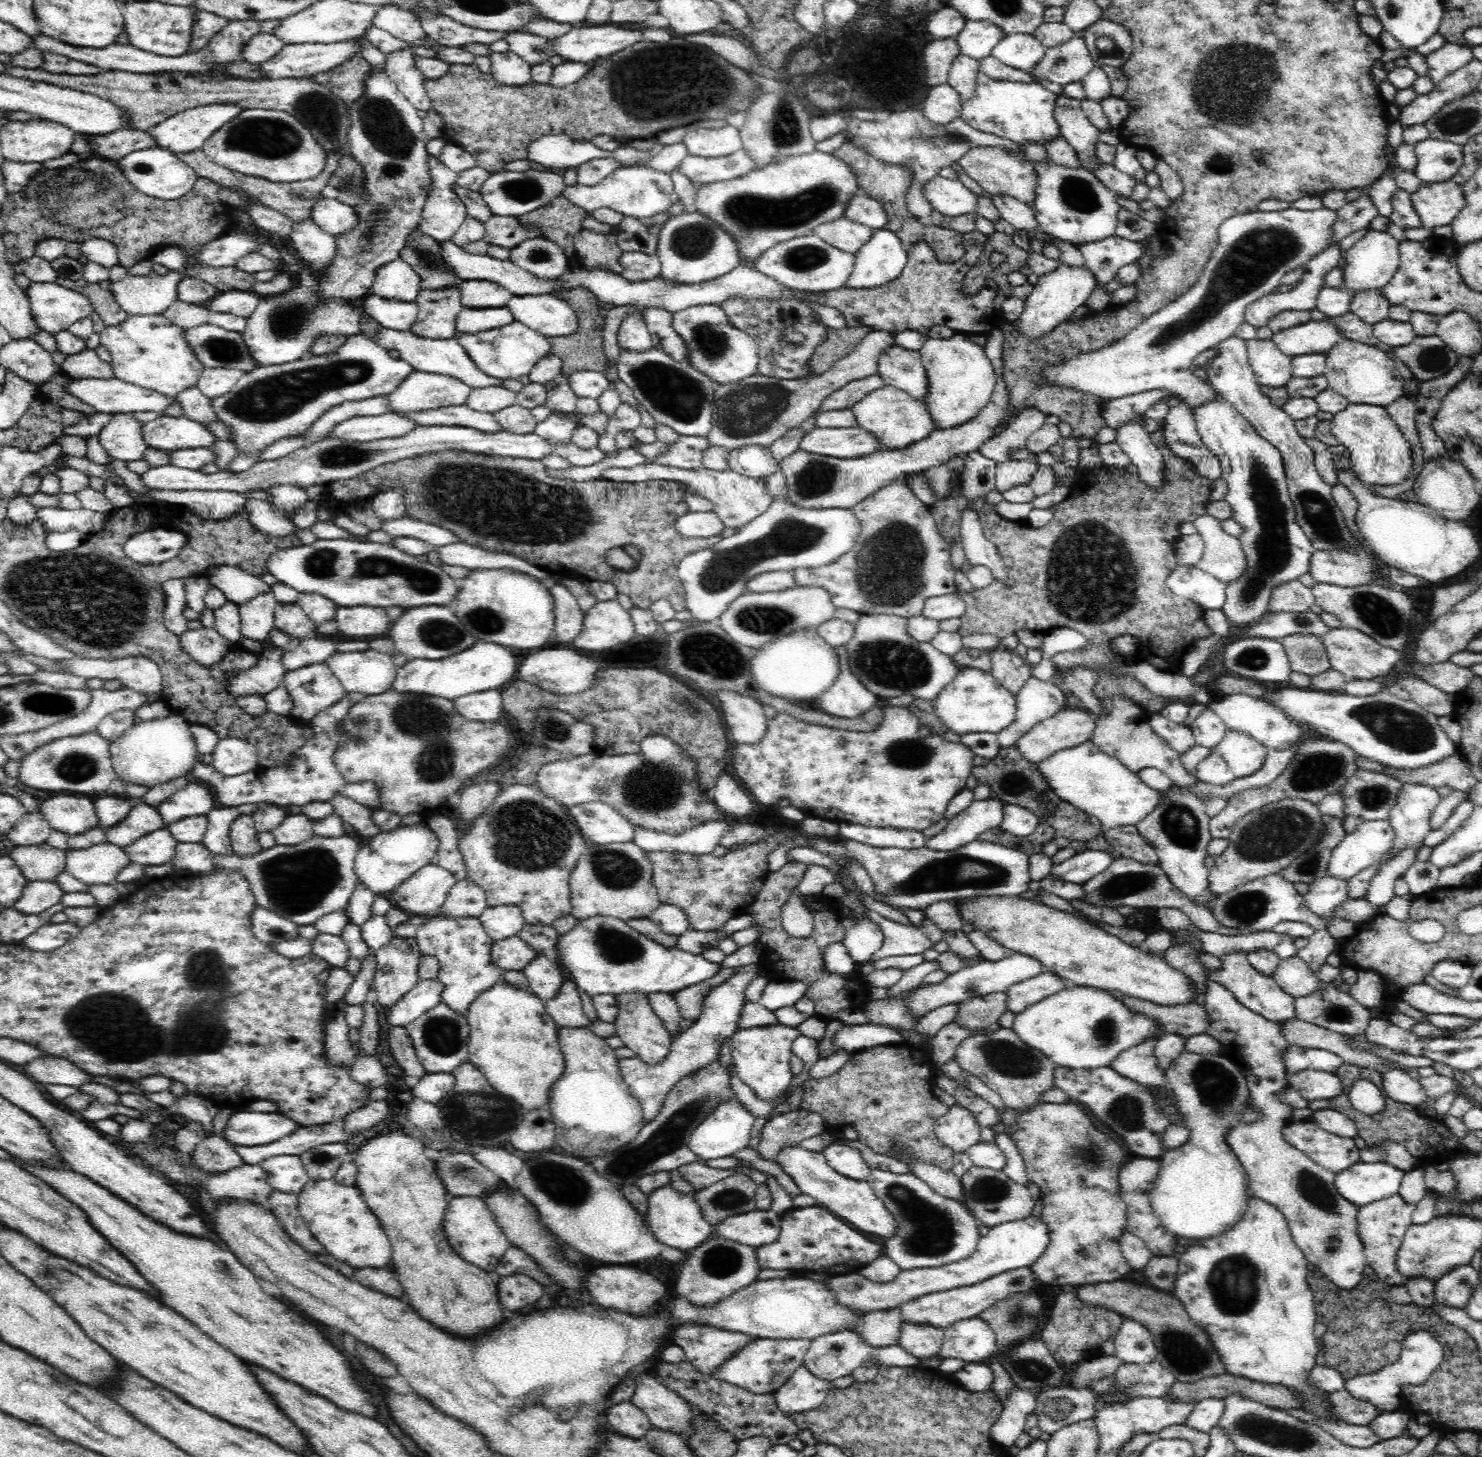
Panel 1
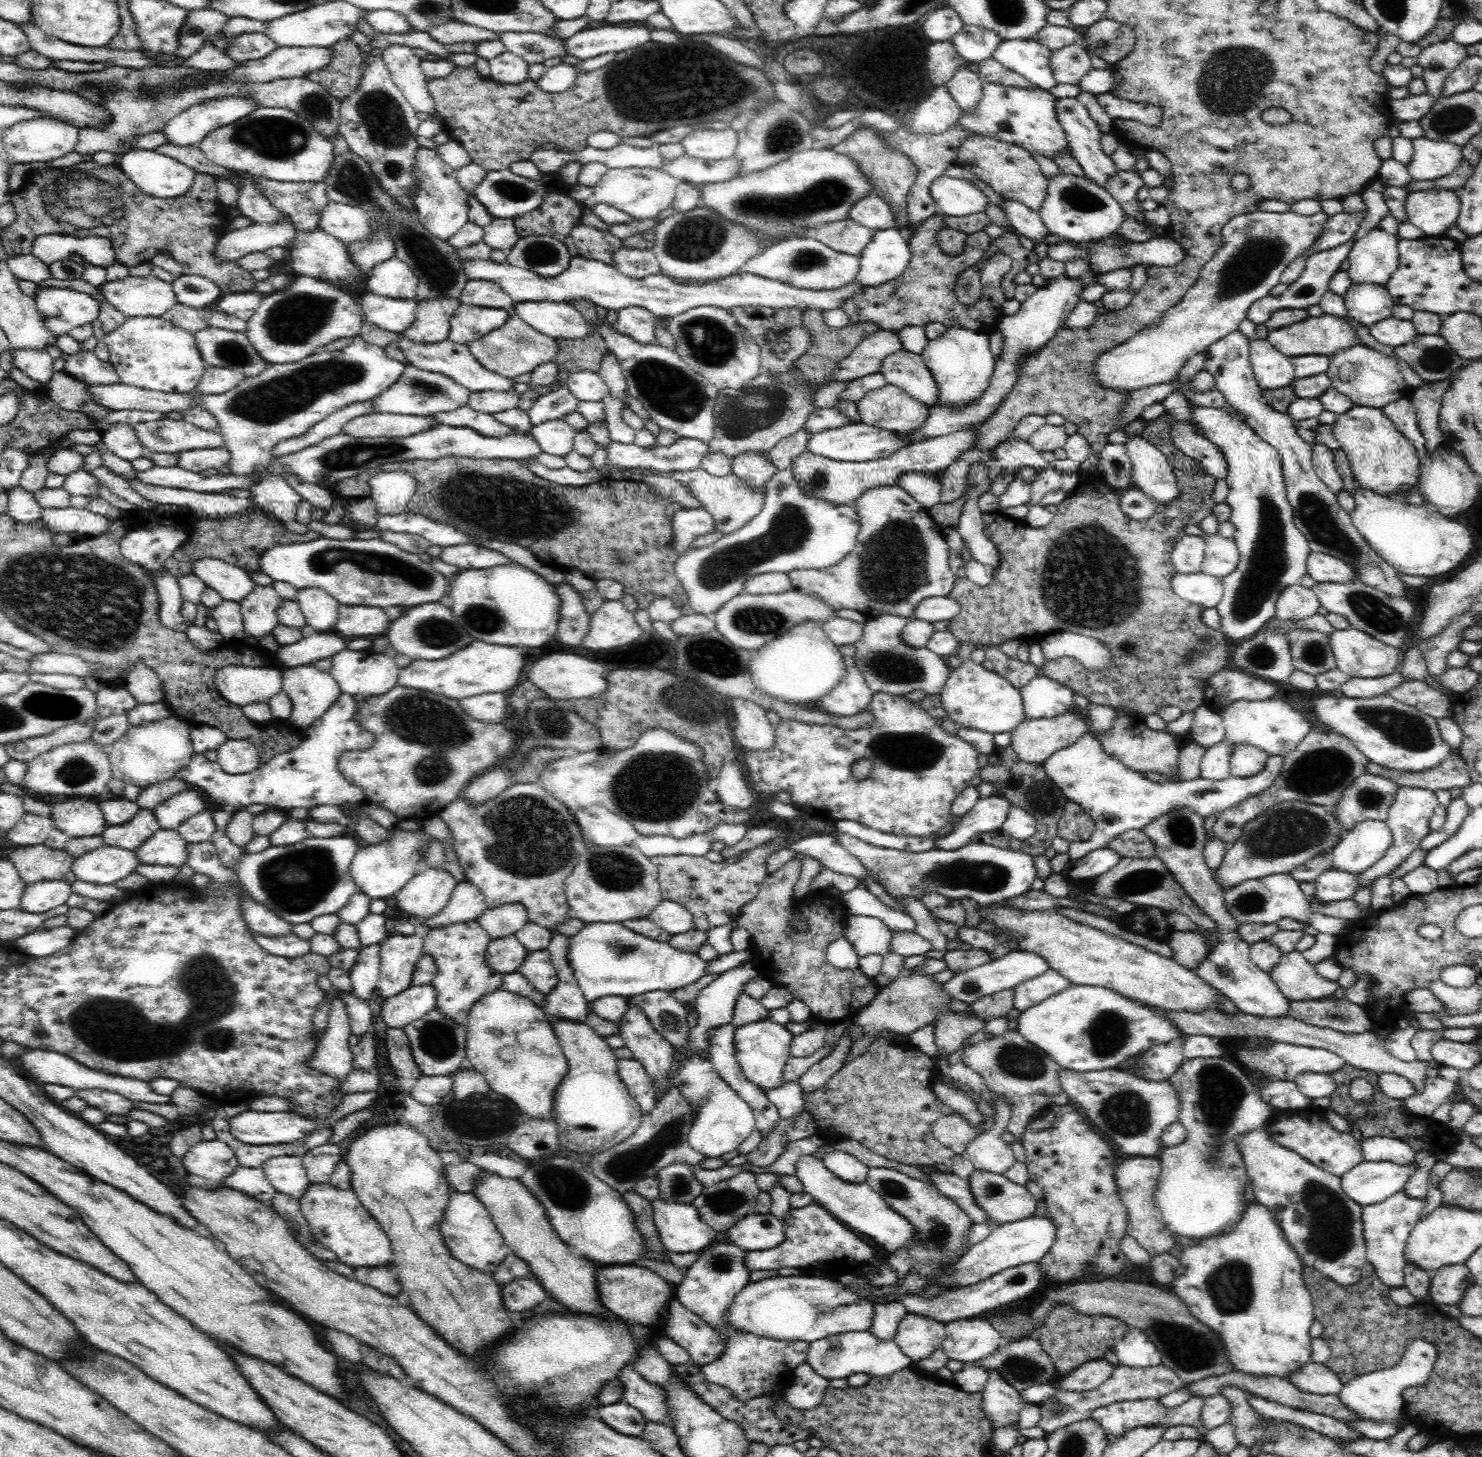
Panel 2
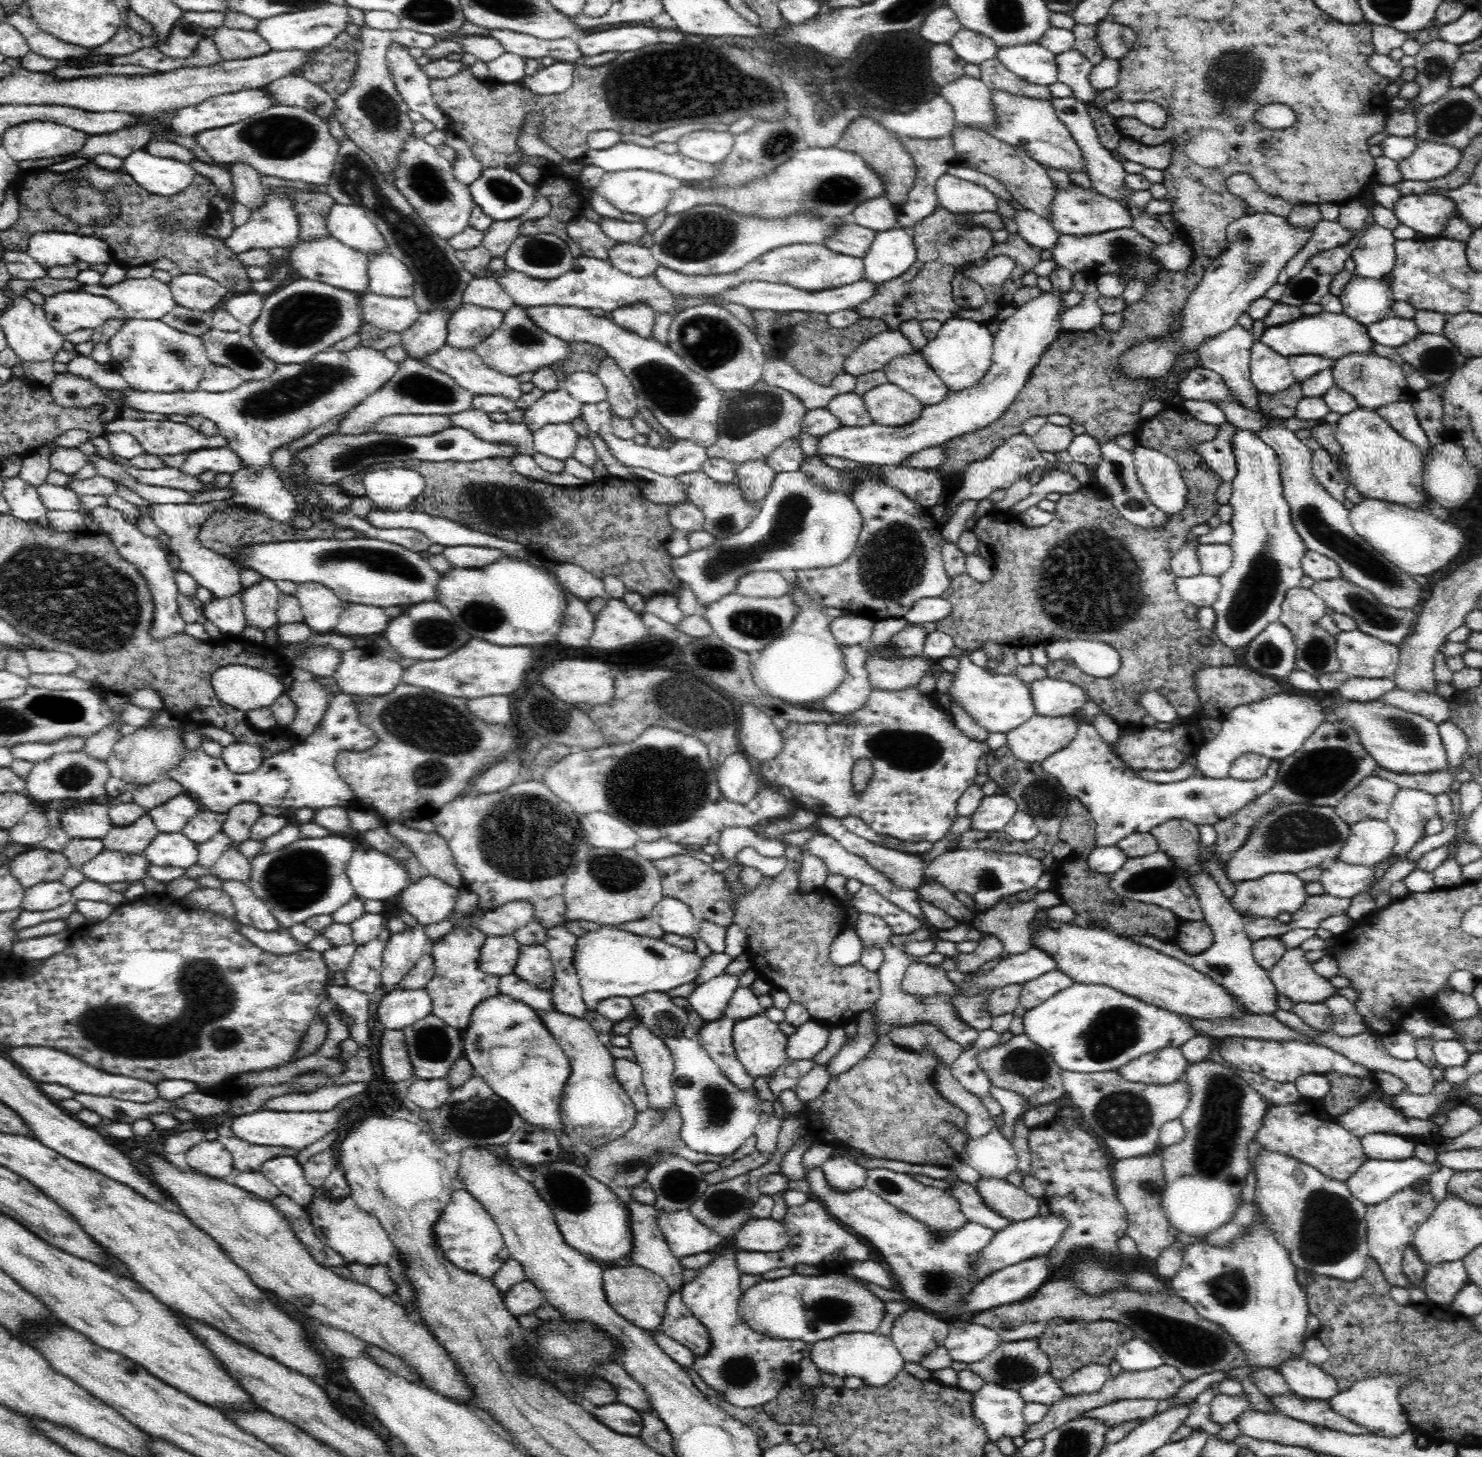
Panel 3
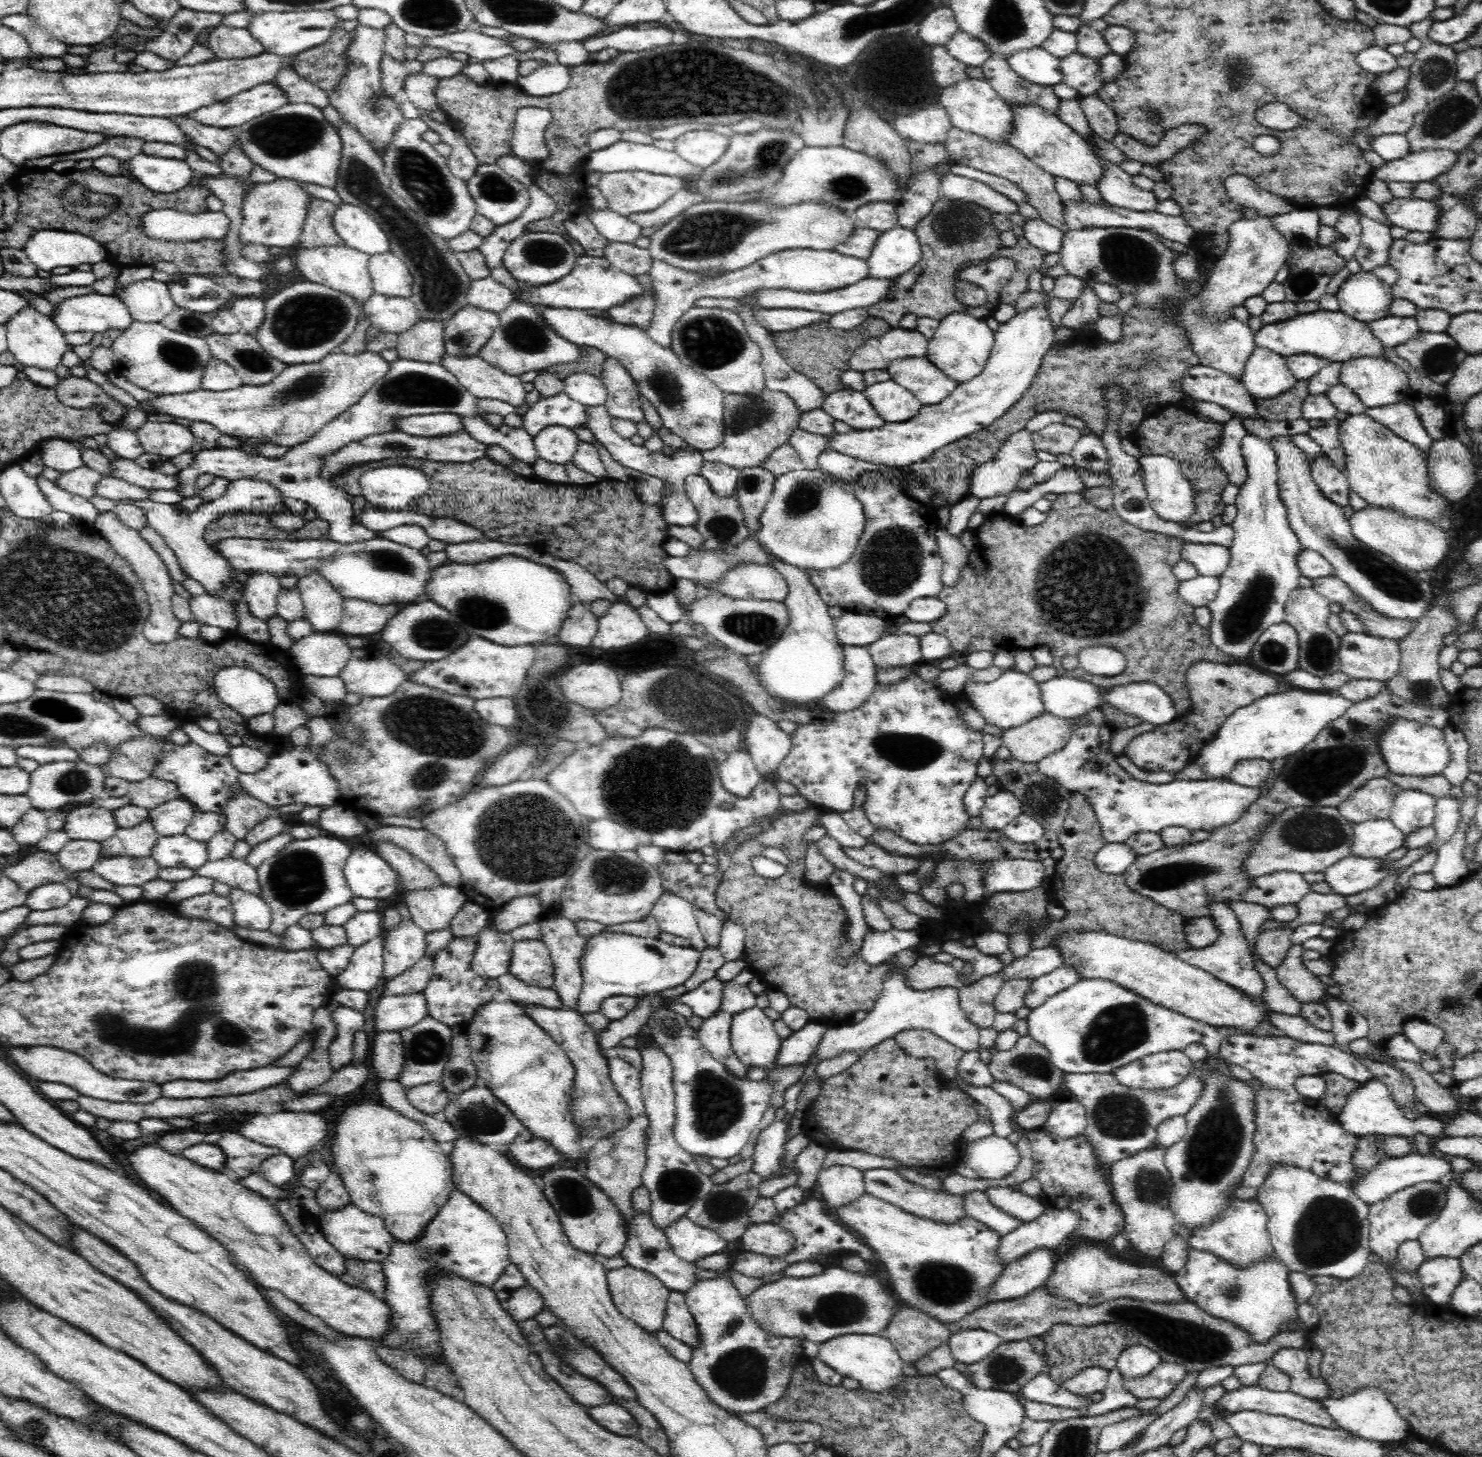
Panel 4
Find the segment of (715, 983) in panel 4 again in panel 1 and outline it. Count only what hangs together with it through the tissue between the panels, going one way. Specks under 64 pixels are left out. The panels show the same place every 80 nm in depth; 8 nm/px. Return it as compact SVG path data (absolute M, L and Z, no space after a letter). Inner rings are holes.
M751 963L734 968L732 974L726 976L724 982L714 986L704 996L700 1014L698 1019L693 1022L693 1026L682 1031L682 1034L673 1040L670 1054L666 1056L666 1062L649 1066L637 1057L619 1060L618 1068L621 1078L629 1087L632 1096L639 1101L645 1122L650 1122L658 1114L658 1110L662 1108L662 1103L674 1084L685 1078L686 1074L702 1069L718 1059L718 1052L723 1041L727 1037L732 1037L738 1030L737 1023L740 1019L742 1000L745 998L745 988L757 976L757 964Z

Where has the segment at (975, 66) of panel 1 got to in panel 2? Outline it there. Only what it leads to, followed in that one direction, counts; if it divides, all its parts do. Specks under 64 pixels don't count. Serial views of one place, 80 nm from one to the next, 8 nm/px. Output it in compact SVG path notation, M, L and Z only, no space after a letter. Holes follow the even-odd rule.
M967 66L958 70L946 84L950 97L960 108L960 114L972 113L973 115L978 110L978 104L982 102L982 96L984 96L983 84L979 74L970 72Z

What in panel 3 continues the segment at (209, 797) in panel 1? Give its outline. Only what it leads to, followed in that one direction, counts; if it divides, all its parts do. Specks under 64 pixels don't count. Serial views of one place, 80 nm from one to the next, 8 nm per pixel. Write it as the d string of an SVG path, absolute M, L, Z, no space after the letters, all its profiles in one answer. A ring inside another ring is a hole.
M179 794L164 804L149 810L147 815L151 817L158 832L175 833L182 832L184 826L201 810L200 804L190 795Z

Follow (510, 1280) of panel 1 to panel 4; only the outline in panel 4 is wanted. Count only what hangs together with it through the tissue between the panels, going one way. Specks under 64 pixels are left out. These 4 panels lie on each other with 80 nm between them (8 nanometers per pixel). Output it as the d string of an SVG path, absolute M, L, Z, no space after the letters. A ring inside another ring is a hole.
M526 1284L510 1294L510 1300L505 1302L504 1309L514 1321L519 1323L534 1319L545 1309L545 1303L542 1296Z

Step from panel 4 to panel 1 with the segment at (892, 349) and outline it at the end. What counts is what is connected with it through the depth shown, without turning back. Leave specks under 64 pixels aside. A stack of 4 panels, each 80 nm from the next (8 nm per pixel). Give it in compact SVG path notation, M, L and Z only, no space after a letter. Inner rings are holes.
M871 330L858 347L837 360L830 370L820 376L809 374L805 378L778 379L756 373L739 383L715 387L712 401L713 421L707 440L712 447L730 452L748 445L769 447L789 430L804 424L809 416L819 410L822 401L835 390L853 380L872 376L877 372L878 357L896 346L895 335L888 331Z

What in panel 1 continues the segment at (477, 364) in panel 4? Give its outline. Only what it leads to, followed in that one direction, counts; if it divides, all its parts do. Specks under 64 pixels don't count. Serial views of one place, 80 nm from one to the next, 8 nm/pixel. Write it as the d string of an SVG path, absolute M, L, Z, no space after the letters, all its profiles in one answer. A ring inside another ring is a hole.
M382 328L380 334L378 334L376 343L388 350L398 350L400 352L400 358L410 363L413 370L418 372L448 375L468 385L471 389L503 387L503 380L488 376L485 372L482 372L472 362L464 347L454 337L449 340L427 340L426 338L415 336L409 330L400 332Z

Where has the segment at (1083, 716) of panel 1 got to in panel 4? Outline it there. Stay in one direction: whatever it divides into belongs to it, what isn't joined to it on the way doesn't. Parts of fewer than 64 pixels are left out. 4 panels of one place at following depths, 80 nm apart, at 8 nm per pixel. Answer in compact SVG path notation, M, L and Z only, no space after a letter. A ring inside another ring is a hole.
M1045 712L1020 726L1005 729L1002 742L1014 759L1036 764L1067 743L1071 737L1070 722Z

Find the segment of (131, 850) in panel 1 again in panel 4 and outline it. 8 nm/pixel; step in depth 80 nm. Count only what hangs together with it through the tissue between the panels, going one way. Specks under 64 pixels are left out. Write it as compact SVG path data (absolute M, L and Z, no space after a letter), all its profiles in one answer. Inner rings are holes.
M186 833L159 836L151 857L162 868L189 868L196 870L209 860L207 843L198 842Z

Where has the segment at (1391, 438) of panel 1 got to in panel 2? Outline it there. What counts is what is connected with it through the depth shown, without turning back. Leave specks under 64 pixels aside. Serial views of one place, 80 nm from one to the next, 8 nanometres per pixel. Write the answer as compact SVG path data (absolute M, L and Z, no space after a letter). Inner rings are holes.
M1355 405L1348 412L1337 415L1333 433L1346 453L1358 487L1396 500L1403 498L1406 492L1418 491L1421 461L1417 450L1379 408Z

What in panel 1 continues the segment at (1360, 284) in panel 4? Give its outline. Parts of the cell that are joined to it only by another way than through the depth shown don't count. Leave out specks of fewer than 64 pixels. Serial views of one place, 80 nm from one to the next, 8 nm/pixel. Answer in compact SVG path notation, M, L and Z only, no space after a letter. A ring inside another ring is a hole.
M1380 288L1356 290L1350 296L1349 312L1354 314L1355 318L1366 322L1366 324L1373 325L1376 322L1389 318L1390 307L1391 304Z

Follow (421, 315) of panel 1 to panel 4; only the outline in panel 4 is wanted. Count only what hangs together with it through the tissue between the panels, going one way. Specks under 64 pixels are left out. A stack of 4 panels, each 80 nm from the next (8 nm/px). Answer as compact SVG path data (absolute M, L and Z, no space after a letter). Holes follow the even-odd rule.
M417 321L397 336L394 348L398 358L425 363L440 363L444 350L443 328L438 321Z

